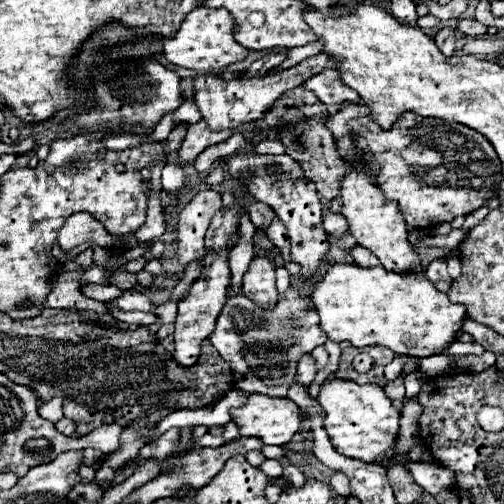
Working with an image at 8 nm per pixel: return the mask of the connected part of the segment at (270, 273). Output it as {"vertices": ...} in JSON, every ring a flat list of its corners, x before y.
{"vertices":[[262,252,256,254,248,266,248,272,244,274,242,294,262,308,274,306,278,302,274,270,276,270,276,266,270,256,266,256]]}

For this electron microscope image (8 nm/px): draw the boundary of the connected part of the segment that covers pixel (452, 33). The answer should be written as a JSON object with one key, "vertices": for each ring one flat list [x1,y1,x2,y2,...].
{"vertices":[[444,26,436,36,434,36,436,46,444,56,452,56,456,50,456,28,454,26]]}

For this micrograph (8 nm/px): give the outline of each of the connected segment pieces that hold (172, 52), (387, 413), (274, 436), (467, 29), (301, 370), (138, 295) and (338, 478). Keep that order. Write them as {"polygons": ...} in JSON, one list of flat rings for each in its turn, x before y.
{"polygons":[[[198,6,186,16,186,20,182,22,174,38,160,40,164,44,164,58,172,64,178,64,190,70,222,72,226,66,234,62,242,62,248,56,248,48,244,48,234,40,234,28,236,28,236,22,230,16,230,12,226,12,226,8,214,10,208,6]],[[330,376,320,386,316,400,324,410,324,428,340,454,364,462,374,462,374,458,392,446,398,434,398,410,392,406,390,398,378,384,360,386,356,382]],[[252,394,244,406,230,408,242,436,260,438,264,444,288,444,300,426,300,408,288,398]],[[458,20,458,30,462,32,462,34,466,34,466,36,484,36,486,34,486,26,484,24,480,24,478,20]],[[302,356,300,364,298,364,298,384,302,386,310,386,316,378,316,362,312,356]],[[126,290,126,292,122,292,122,296,114,300,114,306,118,310,122,310,122,312,134,312,134,310,152,312,154,310,150,298,142,290]],[[336,472,334,476,332,476,332,482,330,482,330,486,332,486,332,490,336,492,336,494,340,494,340,496,350,496,350,480,348,480,348,476,346,474,342,474,342,472]]]}

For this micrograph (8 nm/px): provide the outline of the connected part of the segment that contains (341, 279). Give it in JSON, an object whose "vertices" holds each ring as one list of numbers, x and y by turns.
{"vertices":[[334,264,326,272,324,280,318,284,308,284,312,290,312,300,316,304,322,330,328,334,330,340,342,342,348,340,356,348,364,346,384,346,390,348,394,354,404,354,412,358,426,358,432,354,442,354,452,342,458,340,462,334,462,324,468,318,464,304,452,304,448,296,434,288,434,284,418,276,414,272,400,274,386,270,382,266,376,268,362,268,356,264]]}

